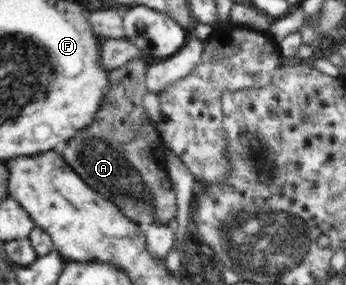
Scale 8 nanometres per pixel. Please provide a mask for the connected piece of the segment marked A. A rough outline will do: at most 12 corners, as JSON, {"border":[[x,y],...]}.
{"border":[[146,64],[111,70],[94,123],[59,151],[132,222],[175,226]]}

